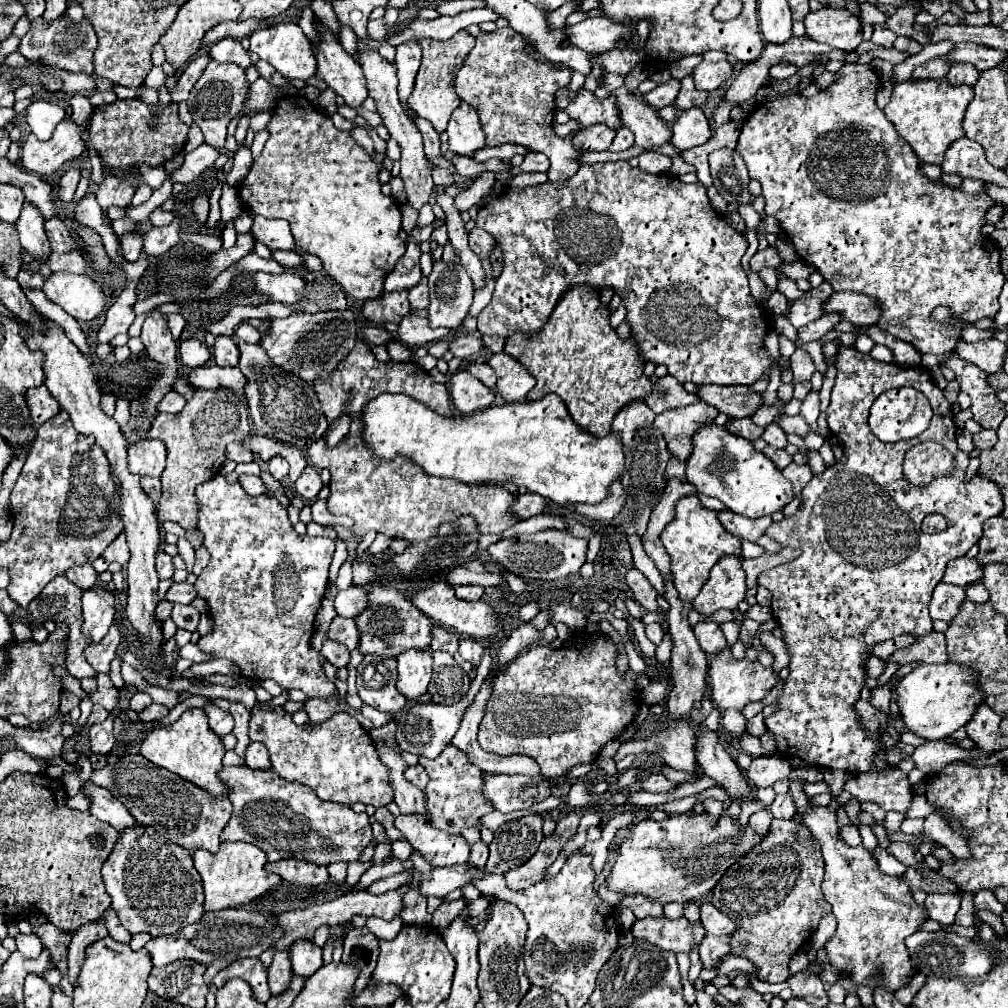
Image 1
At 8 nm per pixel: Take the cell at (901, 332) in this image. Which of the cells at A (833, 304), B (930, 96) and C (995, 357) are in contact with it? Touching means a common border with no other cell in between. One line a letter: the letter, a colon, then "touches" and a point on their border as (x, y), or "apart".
A: touches (864, 295)
B: touches (900, 136)
C: touches (954, 343)

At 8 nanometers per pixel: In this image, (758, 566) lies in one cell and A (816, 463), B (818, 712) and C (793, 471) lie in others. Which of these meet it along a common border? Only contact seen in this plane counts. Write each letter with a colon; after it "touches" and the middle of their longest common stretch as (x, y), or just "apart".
A: apart
B: touches (780, 563)
C: apart

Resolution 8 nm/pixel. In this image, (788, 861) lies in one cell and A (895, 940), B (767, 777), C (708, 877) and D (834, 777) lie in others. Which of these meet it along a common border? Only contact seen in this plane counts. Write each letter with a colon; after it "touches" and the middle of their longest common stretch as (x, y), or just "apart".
A: touches (822, 857)
B: apart
C: touches (735, 860)
D: apart

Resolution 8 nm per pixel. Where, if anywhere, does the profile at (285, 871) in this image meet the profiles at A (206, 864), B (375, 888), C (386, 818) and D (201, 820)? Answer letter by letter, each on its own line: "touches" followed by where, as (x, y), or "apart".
A: touches (271, 871)
B: apart
C: apart
D: apart

